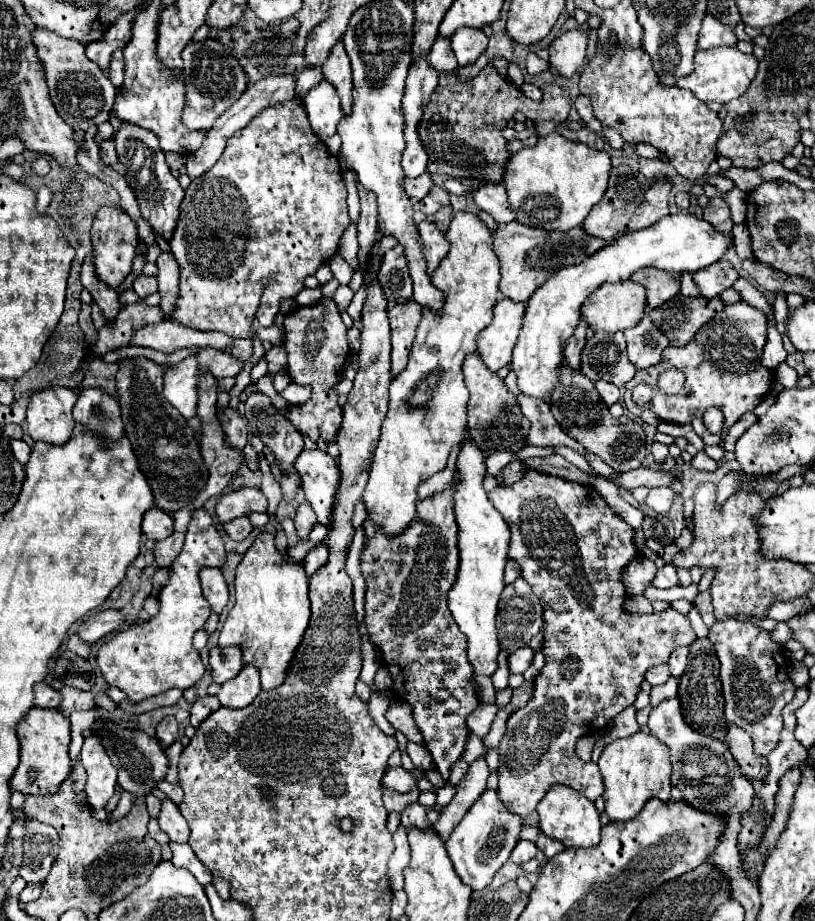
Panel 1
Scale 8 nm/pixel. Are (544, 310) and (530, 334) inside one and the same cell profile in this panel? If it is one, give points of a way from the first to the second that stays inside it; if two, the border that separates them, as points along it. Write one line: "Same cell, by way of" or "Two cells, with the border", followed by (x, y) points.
Same cell, by way of (540, 323)

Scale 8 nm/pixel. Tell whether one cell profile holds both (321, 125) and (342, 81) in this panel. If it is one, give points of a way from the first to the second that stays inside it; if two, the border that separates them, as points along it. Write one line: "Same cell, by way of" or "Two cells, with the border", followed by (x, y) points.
Two cells, with the border (323, 78), (325, 78), (326, 81), (329, 81), (333, 85), (333, 88), (336, 88), (337, 96), (340, 96), (342, 109), (344, 110), (345, 114)

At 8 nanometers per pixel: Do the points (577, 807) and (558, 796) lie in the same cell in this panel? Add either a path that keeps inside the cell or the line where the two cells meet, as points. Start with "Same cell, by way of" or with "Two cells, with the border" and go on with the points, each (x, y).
Same cell, by way of (567, 801)

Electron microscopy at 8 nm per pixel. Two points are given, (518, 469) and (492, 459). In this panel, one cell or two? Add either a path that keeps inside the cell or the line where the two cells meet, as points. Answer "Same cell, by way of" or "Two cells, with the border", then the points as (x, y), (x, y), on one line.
Two cells, with the border (496, 477), (498, 476), (498, 473), (500, 473), (500, 471), (502, 470), (502, 467), (508, 465), (510, 461), (518, 460)

